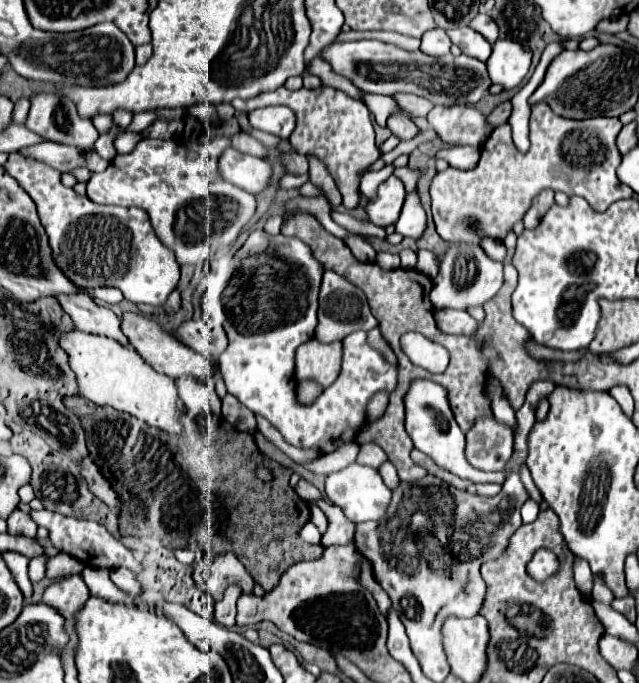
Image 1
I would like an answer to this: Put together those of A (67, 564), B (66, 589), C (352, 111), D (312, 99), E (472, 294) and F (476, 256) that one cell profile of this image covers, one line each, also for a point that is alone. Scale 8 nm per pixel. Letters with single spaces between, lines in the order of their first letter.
A
B
C D
E F

